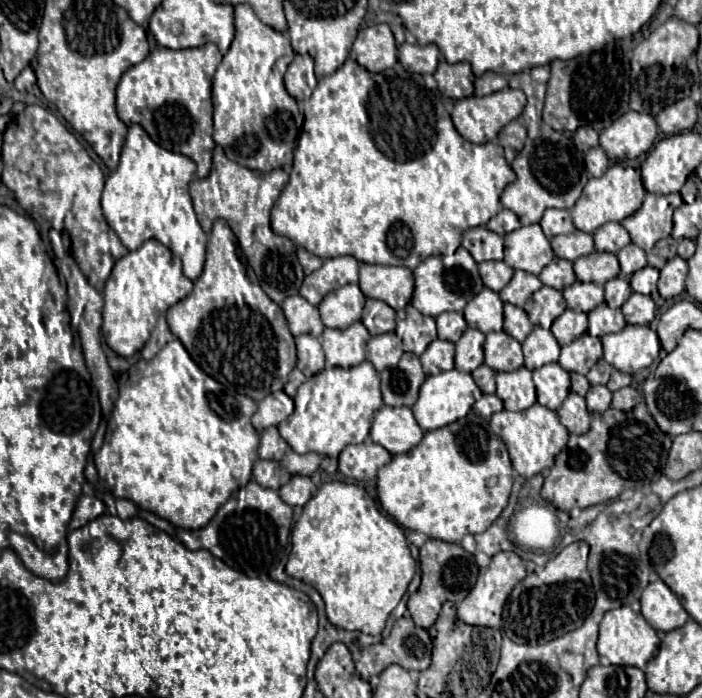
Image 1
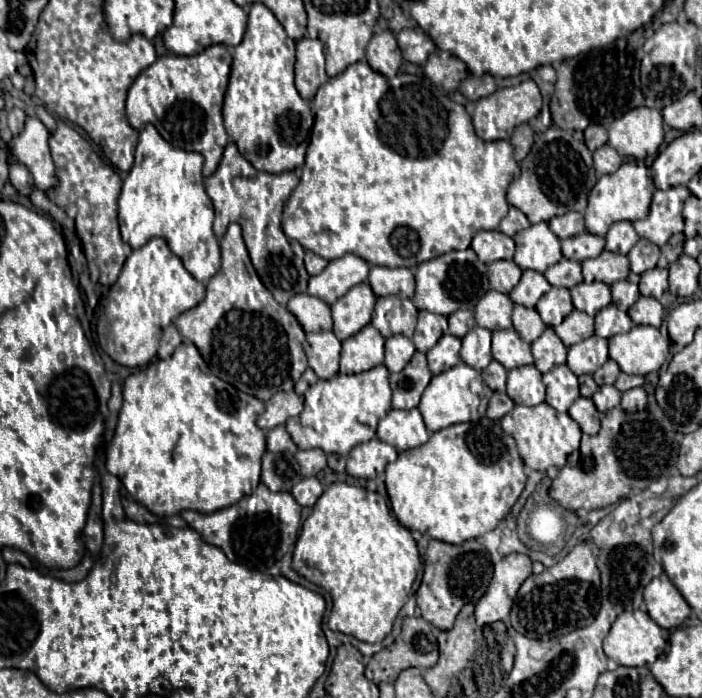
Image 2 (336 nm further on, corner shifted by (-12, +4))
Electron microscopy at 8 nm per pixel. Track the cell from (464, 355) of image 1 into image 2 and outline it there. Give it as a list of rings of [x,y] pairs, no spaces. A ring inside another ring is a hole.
[[[474,326],[464,338],[462,338],[462,350],[460,350],[460,358],[476,368],[482,370],[492,362],[492,352],[490,352],[490,336],[492,332],[482,328],[482,326]]]

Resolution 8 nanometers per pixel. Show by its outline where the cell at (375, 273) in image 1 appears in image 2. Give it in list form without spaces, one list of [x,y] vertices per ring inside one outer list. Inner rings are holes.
[[[372,266],[368,280],[376,296],[398,296],[398,298],[414,296],[414,274],[408,268]]]

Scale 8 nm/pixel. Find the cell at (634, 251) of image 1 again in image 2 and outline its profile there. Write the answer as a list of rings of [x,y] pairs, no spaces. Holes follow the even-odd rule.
[[[640,238],[636,242],[636,246],[628,252],[628,260],[630,260],[630,270],[634,274],[642,274],[646,270],[652,270],[656,268],[656,262],[658,262],[658,256],[660,256],[660,248],[644,238]]]

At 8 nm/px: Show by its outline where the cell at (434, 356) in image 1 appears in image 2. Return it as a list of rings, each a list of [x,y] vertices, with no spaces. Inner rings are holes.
[[[444,334],[440,342],[436,342],[436,346],[426,352],[426,358],[432,374],[450,370],[452,366],[460,364],[460,338],[452,334]]]

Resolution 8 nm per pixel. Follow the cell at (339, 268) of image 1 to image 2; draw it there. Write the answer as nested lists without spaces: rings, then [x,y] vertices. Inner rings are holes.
[[[344,254],[342,258],[330,260],[328,266],[308,280],[308,294],[334,304],[352,286],[368,280],[370,266],[356,254]]]

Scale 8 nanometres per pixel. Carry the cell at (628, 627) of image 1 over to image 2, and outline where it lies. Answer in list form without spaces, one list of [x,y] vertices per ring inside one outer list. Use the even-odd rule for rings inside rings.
[[[630,610],[622,612],[616,622],[612,624],[608,636],[604,638],[604,652],[610,660],[614,660],[620,666],[646,666],[652,664],[666,648],[666,640],[662,634],[662,628],[642,610]]]

